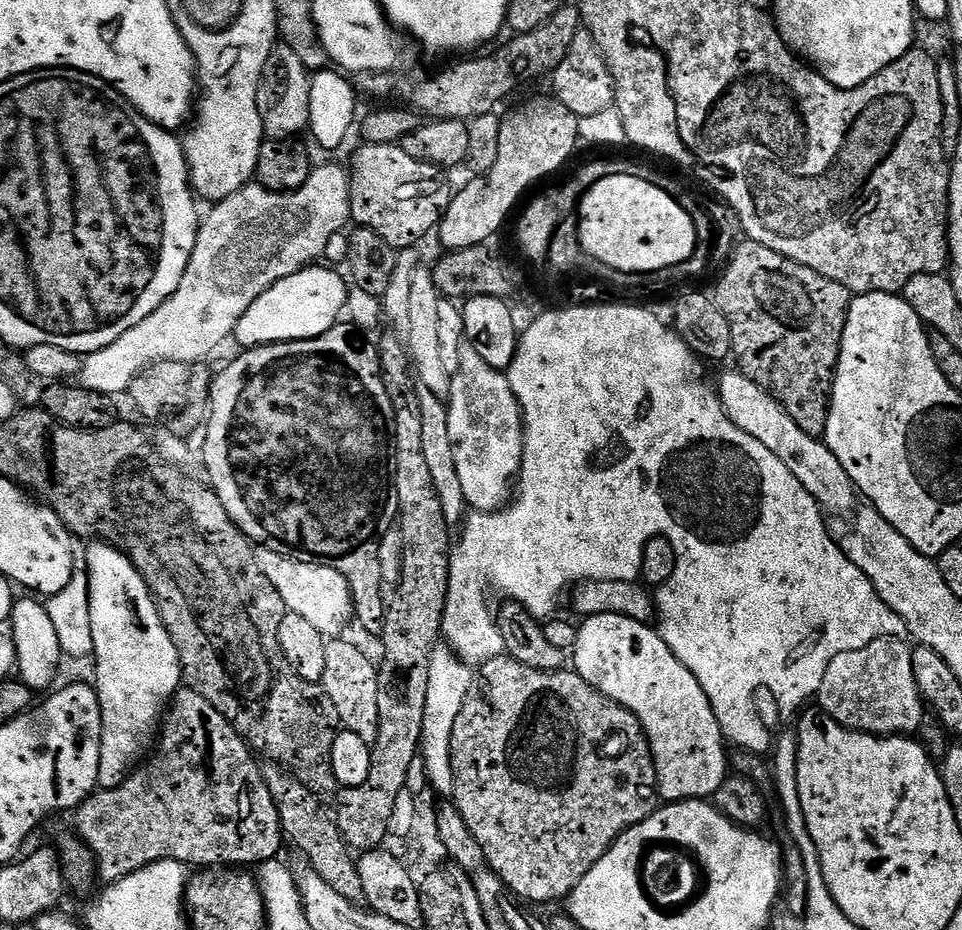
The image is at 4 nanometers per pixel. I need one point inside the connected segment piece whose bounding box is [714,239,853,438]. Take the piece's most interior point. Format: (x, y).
(786, 321)

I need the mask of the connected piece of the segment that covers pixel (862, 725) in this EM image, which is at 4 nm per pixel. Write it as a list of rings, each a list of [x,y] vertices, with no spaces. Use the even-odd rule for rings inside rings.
[[[884,636],[858,650],[838,654],[834,662],[837,674],[836,692],[822,704],[829,720],[837,720],[844,728],[868,732],[872,736],[908,736],[916,734],[926,716],[926,705],[914,682],[912,648],[904,640]]]

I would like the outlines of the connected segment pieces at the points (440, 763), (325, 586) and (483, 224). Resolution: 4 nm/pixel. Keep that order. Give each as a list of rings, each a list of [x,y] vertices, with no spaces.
[[[437,647],[430,658],[430,687],[426,690],[426,714],[422,722],[422,764],[428,775],[427,783],[433,789],[447,789],[452,783],[452,735],[458,710],[466,702],[468,688],[472,684],[473,669],[465,664],[451,648]]]
[[[263,546],[257,547],[255,553],[258,566],[262,566],[262,574],[266,574],[274,590],[282,594],[287,611],[302,614],[302,618],[311,622],[325,638],[339,637],[343,633],[340,631],[348,623],[353,623],[352,591],[338,570],[323,562],[305,562],[295,556],[283,556]]]
[[[548,96],[528,100],[501,119],[498,159],[488,172],[473,175],[472,181],[453,195],[438,225],[442,249],[460,251],[466,247],[487,245],[491,236],[507,222],[512,207],[525,199],[524,191],[531,184],[554,175],[571,158],[580,140],[580,117],[566,110],[560,100]]]

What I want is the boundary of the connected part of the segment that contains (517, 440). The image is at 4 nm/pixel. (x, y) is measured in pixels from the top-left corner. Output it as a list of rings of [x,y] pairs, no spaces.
[[[461,343],[460,350],[458,372],[452,374],[452,385],[446,397],[454,466],[458,470],[458,482],[462,482],[465,505],[478,512],[494,512],[509,503],[520,475],[520,463],[524,461],[524,413],[501,369],[490,367],[472,344]]]

